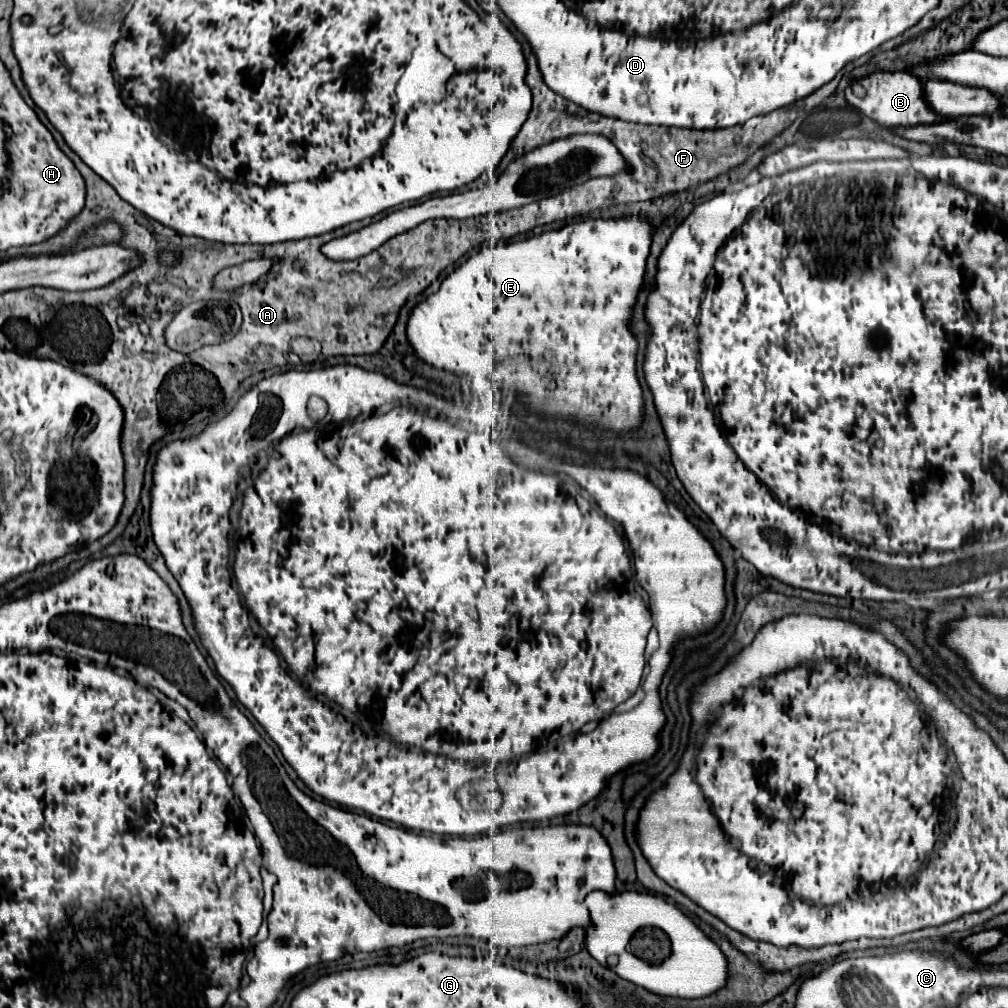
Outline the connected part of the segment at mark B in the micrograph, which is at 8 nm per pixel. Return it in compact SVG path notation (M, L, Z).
M878 73L878 75L870 75L870 77L860 79L860 83L866 89L866 97L864 99L856 97L852 93L852 89L848 87L846 101L884 127L936 125L936 123L944 123L944 119L946 119L946 117L932 111L932 107L924 99L924 83L920 81L920 77L916 77L912 73Z

